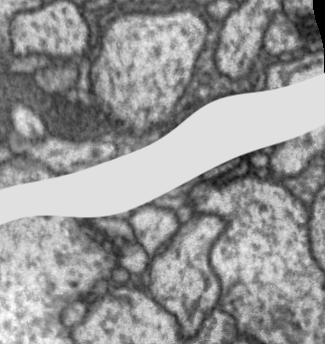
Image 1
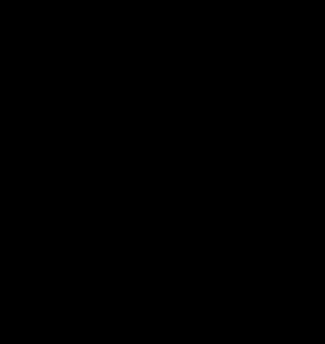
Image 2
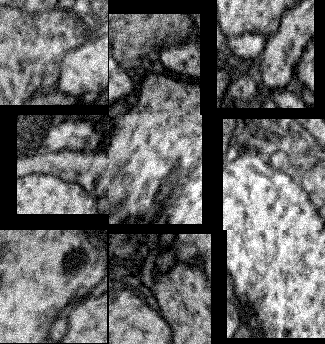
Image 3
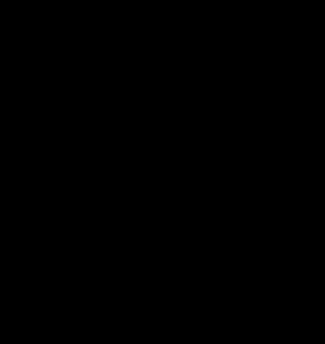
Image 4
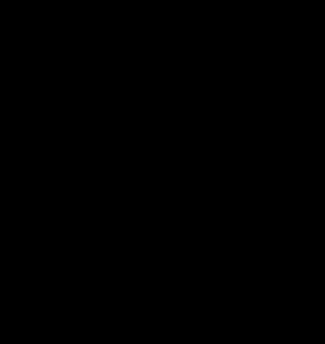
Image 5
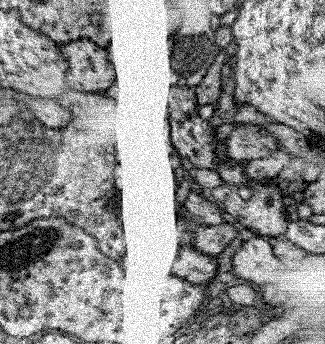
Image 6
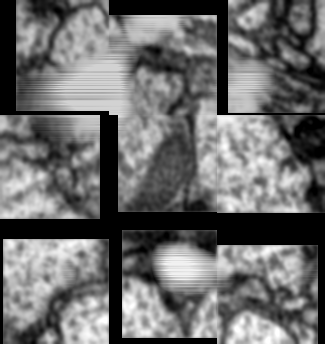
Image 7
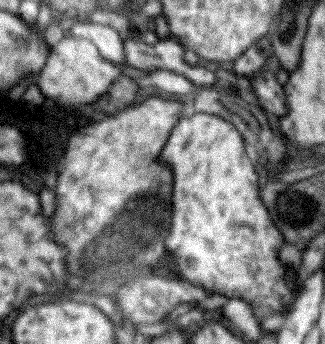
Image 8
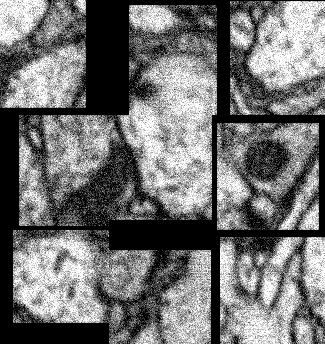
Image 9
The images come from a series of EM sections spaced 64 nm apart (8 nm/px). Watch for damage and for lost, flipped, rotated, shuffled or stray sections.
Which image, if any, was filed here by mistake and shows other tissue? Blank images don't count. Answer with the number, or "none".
6

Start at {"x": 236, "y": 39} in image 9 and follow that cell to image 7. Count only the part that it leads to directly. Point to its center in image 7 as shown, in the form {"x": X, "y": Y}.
{"x": 299, "y": 60}

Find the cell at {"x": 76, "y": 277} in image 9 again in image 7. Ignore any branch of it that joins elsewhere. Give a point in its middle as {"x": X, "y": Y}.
{"x": 126, "y": 324}

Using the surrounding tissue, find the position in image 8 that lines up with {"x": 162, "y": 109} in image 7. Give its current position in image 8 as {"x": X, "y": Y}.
{"x": 169, "y": 127}

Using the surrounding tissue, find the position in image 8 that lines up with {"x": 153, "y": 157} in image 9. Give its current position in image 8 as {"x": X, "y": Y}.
{"x": 191, "y": 215}

